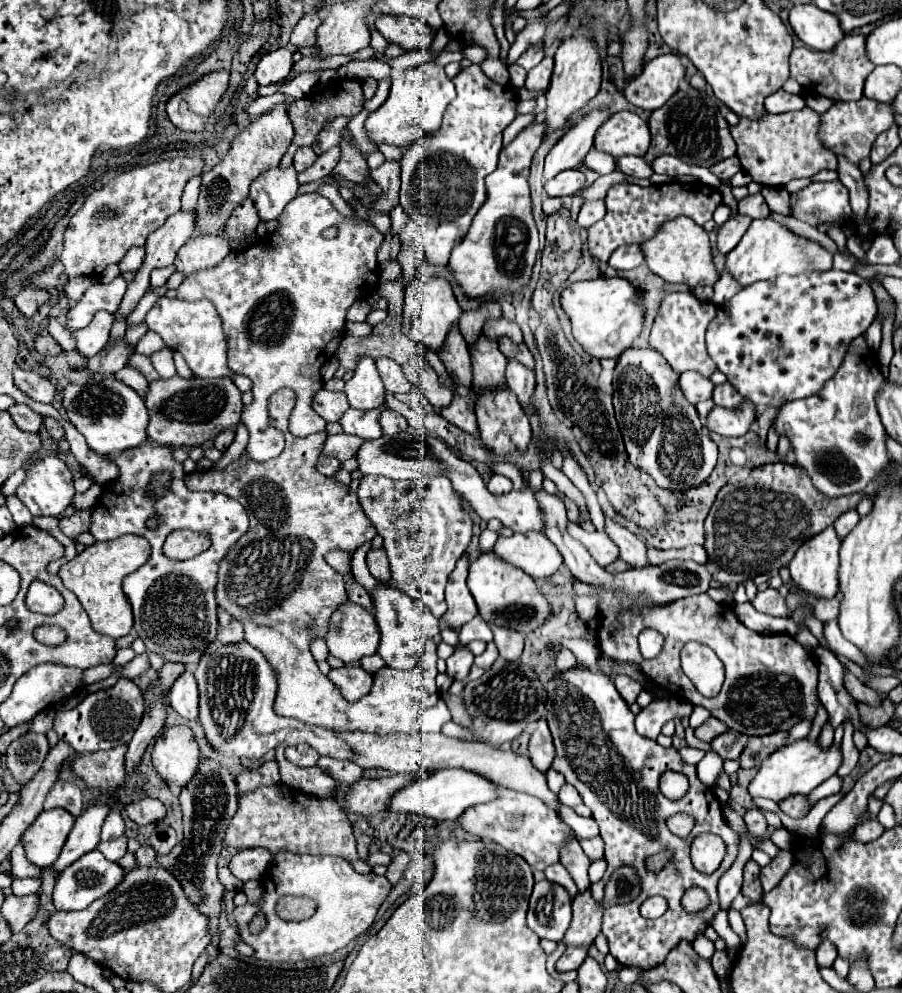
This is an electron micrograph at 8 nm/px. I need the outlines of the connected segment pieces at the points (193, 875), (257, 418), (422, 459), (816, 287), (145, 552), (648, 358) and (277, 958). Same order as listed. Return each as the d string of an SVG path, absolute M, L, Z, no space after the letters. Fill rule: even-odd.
M202 760L194 780L180 792L180 808L184 822L184 840L176 844L170 854L156 856L156 860L172 876L176 876L178 882L182 882L186 898L208 918L210 944L218 948L220 942L218 916L222 908L224 886L216 876L216 864L222 852L222 836L226 834L226 828L238 808L238 790L232 774L218 760Z
M318 192L300 194L290 200L282 216L278 218L278 224L280 230L272 236L256 242L246 250L232 250L222 260L222 264L210 270L202 270L194 276L186 276L176 290L176 296L180 300L210 300L214 304L228 338L228 366L232 372L248 376L254 384L254 402L246 406L242 414L242 422L248 426L250 432L250 442L242 458L254 462L266 462L282 452L284 434L270 424L268 414L270 396L282 388L292 388L298 398L290 416L290 432L294 432L294 436L308 436L326 428L326 422L312 408L314 392L322 388L320 368L326 364L328 356L334 356L338 350L346 310L354 304L354 300L360 298L362 292L364 296L370 296L376 290L376 250L384 240L384 236L370 222L358 220L356 216L352 220L344 218L334 210L330 200L320 196ZM330 226L338 228L338 236L326 240L322 238L322 230Z
M398 432L394 436L382 434L376 440L364 440L362 446L356 452L358 460L358 470L362 474L376 474L376 476L386 476L392 480L418 480L426 476L436 476L438 472L446 474L454 486L454 490L470 502L470 506L478 512L482 520L498 518L506 528L512 532L542 532L544 530L544 516L542 510L538 508L538 502L534 500L532 490L524 488L522 492L512 490L510 494L504 496L494 496L488 492L484 480L476 472L476 468L458 458L442 440L426 434L426 432Z
M826 270L798 276L778 276L774 280L754 282L718 306L716 318L706 330L706 348L718 370L726 374L728 382L734 384L746 400L758 408L780 408L786 402L808 398L822 390L822 384L826 384L826 380L830 380L842 366L852 340L866 332L876 314L878 304L868 280L854 272Z
M126 534L110 542L96 542L88 546L82 554L76 554L70 562L60 568L60 578L68 590L76 594L80 604L90 616L92 628L110 638L126 636L132 630L132 608L122 592L122 580L138 570L150 558L150 544L146 538Z
M648 348L642 350L626 350L616 364L614 370L614 410L620 432L624 436L624 446L628 452L630 464L638 466L640 472L648 474L660 488L676 492L690 490L702 486L716 466L718 448L712 442L710 434L704 430L698 412L692 404L688 404L678 388L678 374L666 364L666 360Z
M290 852L274 854L270 862L270 870L262 880L262 898L252 904L246 902L244 906L234 908L234 920L238 926L240 938L254 948L254 958L268 960L268 962L304 962L310 958L334 954L340 948L346 948L350 940L360 936L368 930L374 922L378 908L386 900L392 884L384 876L358 874L354 872L348 860L336 856L300 856ZM282 896L300 896L310 898L318 904L316 914L302 922L284 922L276 916L276 902ZM264 912L268 918L266 932L250 934L248 922L254 914Z

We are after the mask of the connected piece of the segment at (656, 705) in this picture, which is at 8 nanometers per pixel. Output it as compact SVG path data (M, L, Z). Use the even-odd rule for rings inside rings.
M676 698L658 700L640 710L640 714L636 716L636 732L646 738L656 738L664 722L672 718L684 718L690 714L692 706L686 700L676 700Z

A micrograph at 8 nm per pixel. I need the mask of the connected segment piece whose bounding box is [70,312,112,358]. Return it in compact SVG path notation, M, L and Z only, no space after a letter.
M98 312L86 328L82 328L78 332L70 332L76 340L76 352L86 356L86 358L98 354L108 342L110 328L112 328L112 314L110 312Z

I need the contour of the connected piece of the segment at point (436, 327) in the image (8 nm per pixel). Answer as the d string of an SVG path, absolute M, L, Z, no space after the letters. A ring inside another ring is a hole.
M416 276L414 282L404 292L404 318L402 318L402 332L412 338L414 342L420 342L428 346L432 352L440 354L440 350L446 344L446 338L450 330L458 324L462 316L462 310L452 294L450 284L444 278L428 278L428 276Z

